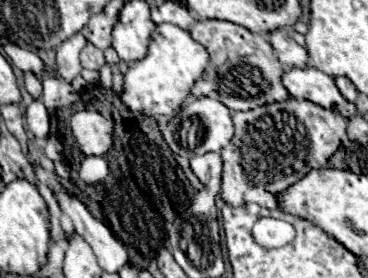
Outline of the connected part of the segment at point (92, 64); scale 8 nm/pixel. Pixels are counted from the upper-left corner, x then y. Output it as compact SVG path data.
M88 46L88 48L84 48L84 52L82 52L82 64L84 64L84 68L88 68L88 70L100 70L102 68L102 52L94 52L94 54L98 54L98 60L90 54L90 50L94 52L96 48L94 46Z

